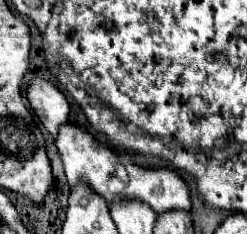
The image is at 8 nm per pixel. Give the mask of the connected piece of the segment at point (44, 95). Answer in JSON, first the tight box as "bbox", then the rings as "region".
{"bbox":[27,79,69,137],"region":[[[35,79],[29,83],[27,99],[31,103],[31,109],[43,123],[43,127],[53,137],[57,137],[61,125],[69,121],[69,103],[65,95],[51,81]]]}

